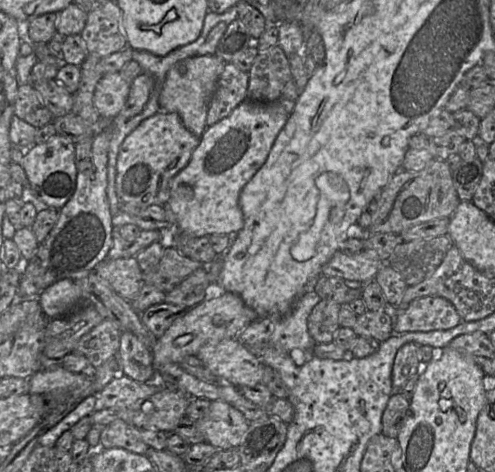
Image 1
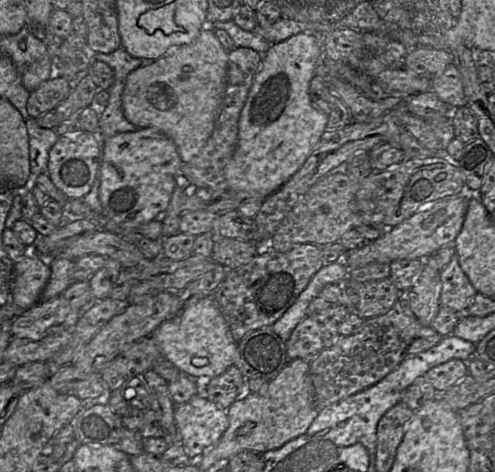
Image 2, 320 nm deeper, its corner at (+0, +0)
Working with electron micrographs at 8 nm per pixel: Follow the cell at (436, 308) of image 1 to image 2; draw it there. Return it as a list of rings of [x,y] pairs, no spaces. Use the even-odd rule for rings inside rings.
[[[456,253],[441,271],[441,283],[441,306],[461,314],[466,312],[477,291],[463,272]]]

